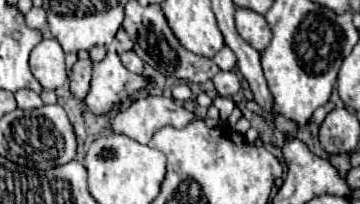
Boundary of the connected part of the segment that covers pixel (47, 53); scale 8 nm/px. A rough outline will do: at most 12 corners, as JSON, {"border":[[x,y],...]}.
{"border":[[56,39],[32,49],[30,69],[44,89],[68,81]]}

